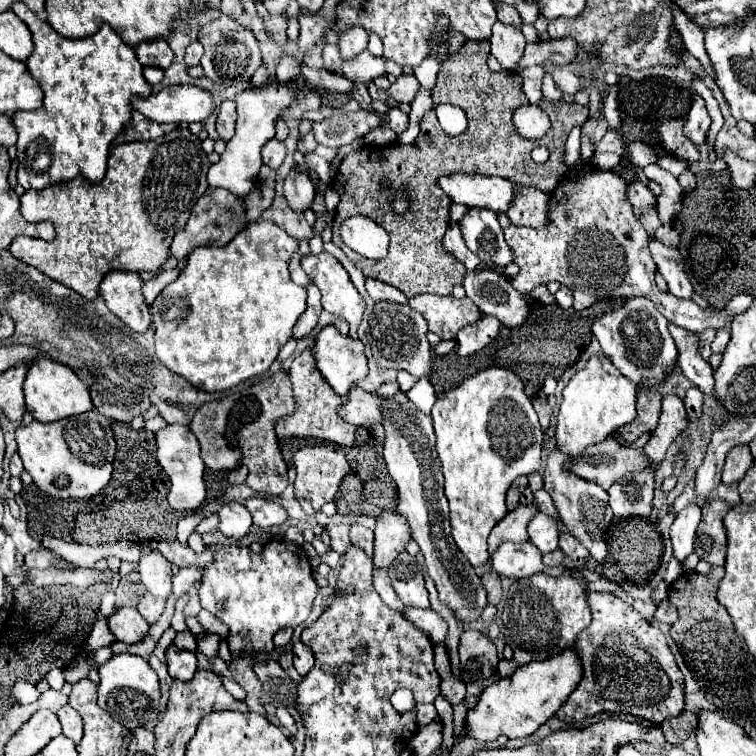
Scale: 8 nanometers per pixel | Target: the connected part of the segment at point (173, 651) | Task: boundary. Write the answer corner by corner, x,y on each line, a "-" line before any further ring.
170,646
166,650
166,660
168,660
168,672
172,678
178,680
192,680
194,672
196,672
196,652
186,652
186,650
178,650
176,646

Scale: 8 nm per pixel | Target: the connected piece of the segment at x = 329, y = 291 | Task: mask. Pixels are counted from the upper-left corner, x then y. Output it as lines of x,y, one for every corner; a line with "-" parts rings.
328,252
302,256
300,264
310,280
320,288
324,310
344,318
350,324
348,336
356,340
356,330
364,314
364,300
354,288
344,266

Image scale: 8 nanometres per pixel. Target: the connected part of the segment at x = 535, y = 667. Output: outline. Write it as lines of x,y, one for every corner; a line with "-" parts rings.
570,644
564,652
560,652
560,656
534,660
532,664
518,668
510,678
488,684
476,708
468,710
466,714
468,736
480,742
494,742
502,734
508,738
524,738
534,734
548,718
558,712
568,694
576,690
576,684
580,684
580,676
580,656
576,656
576,644

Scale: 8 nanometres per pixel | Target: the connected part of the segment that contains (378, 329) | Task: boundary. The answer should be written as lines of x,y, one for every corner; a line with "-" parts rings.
376,302
370,314
368,342
372,346
374,360
380,368
406,370
418,378
432,374
432,358
426,340
426,320
420,312
412,310
408,304
396,302

